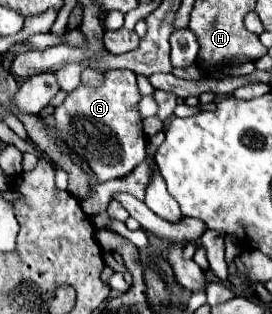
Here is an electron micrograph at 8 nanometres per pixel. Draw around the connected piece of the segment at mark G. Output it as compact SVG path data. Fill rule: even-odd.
M108 70L100 86L80 84L54 110L58 140L68 144L72 154L90 166L96 182L124 178L146 158L146 134L138 112L140 98L134 72Z

